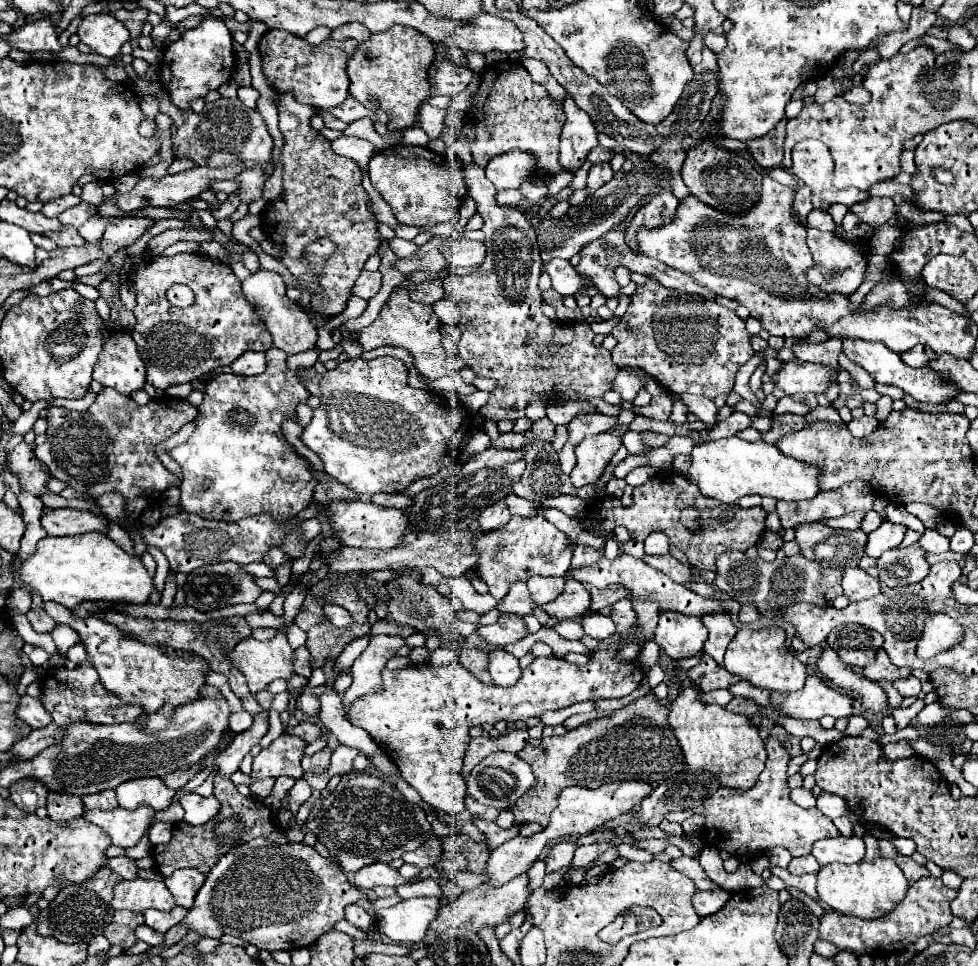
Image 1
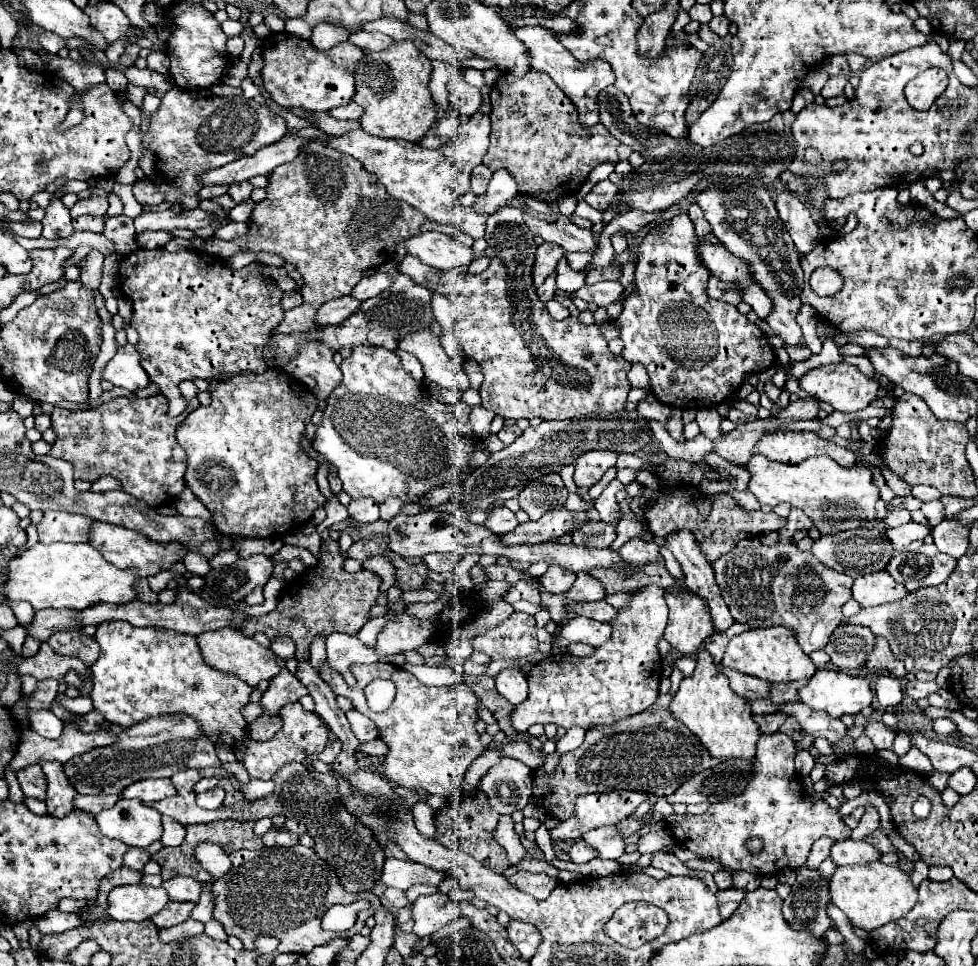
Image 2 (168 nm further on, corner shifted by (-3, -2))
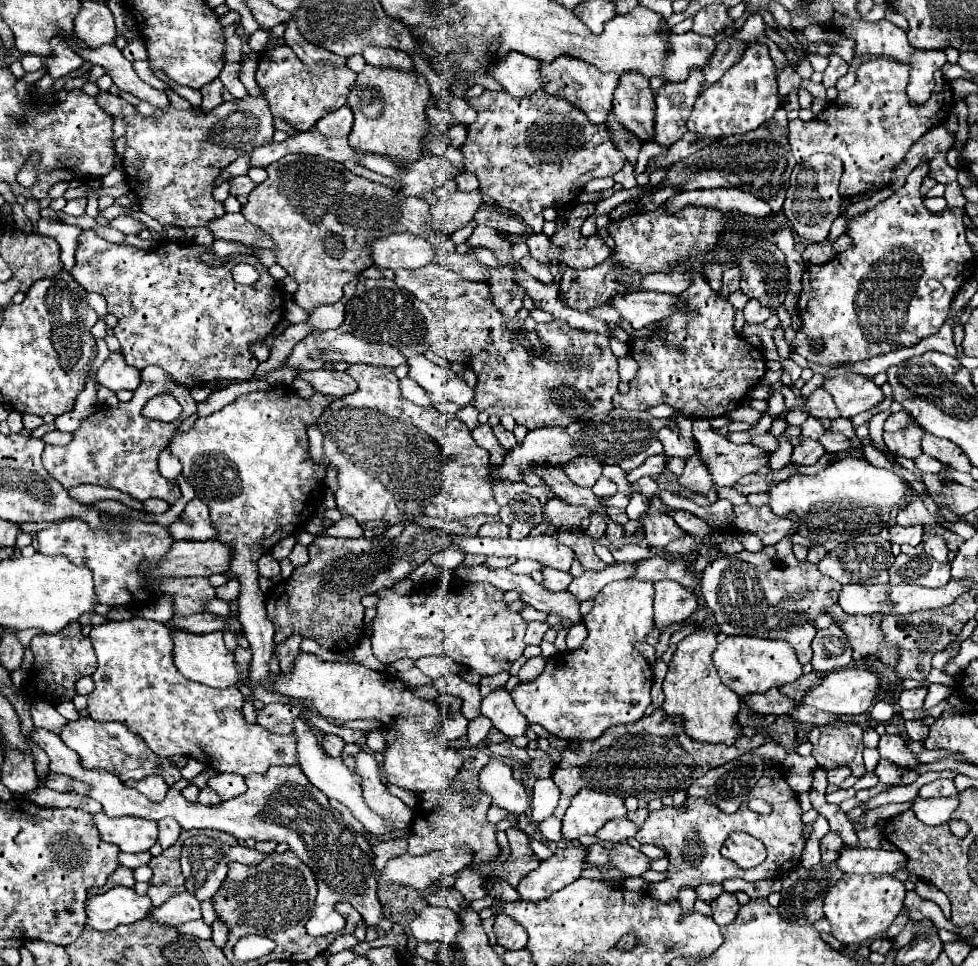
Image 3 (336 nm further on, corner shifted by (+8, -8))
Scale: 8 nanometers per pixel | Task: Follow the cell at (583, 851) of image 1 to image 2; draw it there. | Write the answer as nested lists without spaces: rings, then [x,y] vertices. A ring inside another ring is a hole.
[[[597,827],[583,835],[583,839],[593,845],[593,849],[599,851],[601,859],[617,859],[625,853],[623,833],[619,833],[617,827]]]

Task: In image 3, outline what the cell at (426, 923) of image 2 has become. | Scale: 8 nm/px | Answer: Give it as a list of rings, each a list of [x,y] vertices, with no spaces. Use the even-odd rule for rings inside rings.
[[[426,905],[410,923],[410,931],[416,941],[450,943],[458,933],[458,923],[458,915],[452,909]]]

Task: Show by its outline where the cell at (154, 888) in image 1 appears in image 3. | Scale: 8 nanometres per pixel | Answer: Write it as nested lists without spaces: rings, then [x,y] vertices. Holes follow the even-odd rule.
[[[112,887],[106,893],[86,901],[86,923],[98,931],[112,931],[120,923],[128,925],[144,919],[150,909],[152,901],[148,895],[138,895],[128,887]]]

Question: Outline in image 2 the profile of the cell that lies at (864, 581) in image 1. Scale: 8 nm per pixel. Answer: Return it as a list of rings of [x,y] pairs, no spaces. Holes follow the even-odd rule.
[[[887,571],[865,575],[861,579],[855,579],[853,583],[853,599],[861,607],[893,603],[893,601],[905,599],[907,595],[909,591],[905,589],[905,585],[897,583]]]

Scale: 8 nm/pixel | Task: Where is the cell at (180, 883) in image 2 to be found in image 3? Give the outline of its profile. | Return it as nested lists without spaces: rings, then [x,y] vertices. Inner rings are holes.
[[[150,885],[150,889],[148,889],[148,897],[152,899],[154,907],[158,907],[158,905],[166,903],[172,895],[182,893],[182,891],[186,891],[186,889],[184,889],[184,887],[172,887],[172,885],[158,885],[158,887]]]

